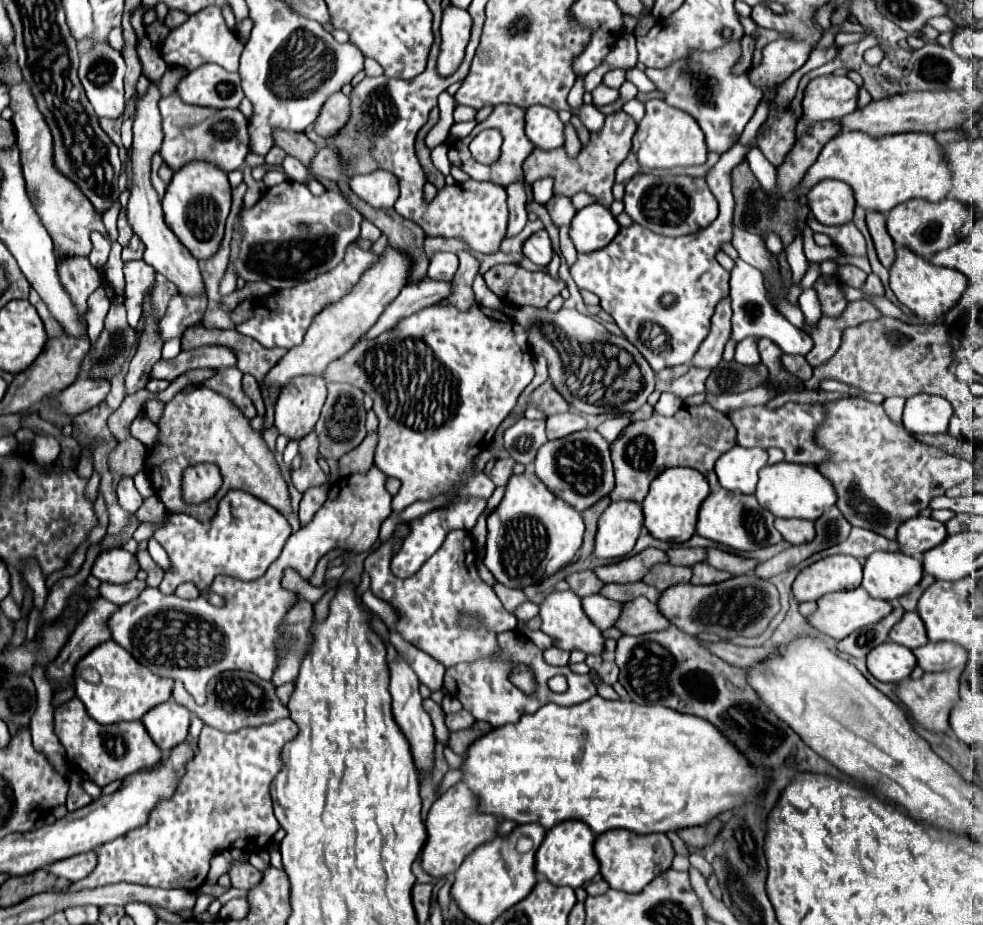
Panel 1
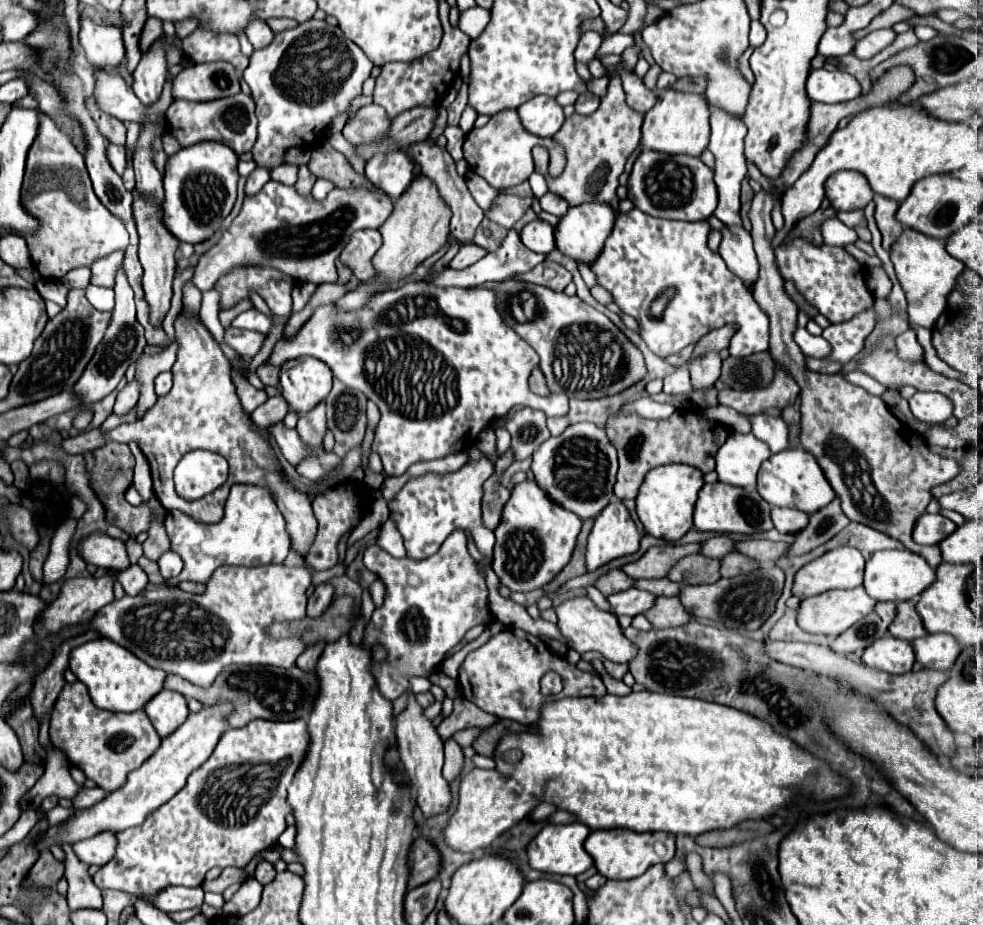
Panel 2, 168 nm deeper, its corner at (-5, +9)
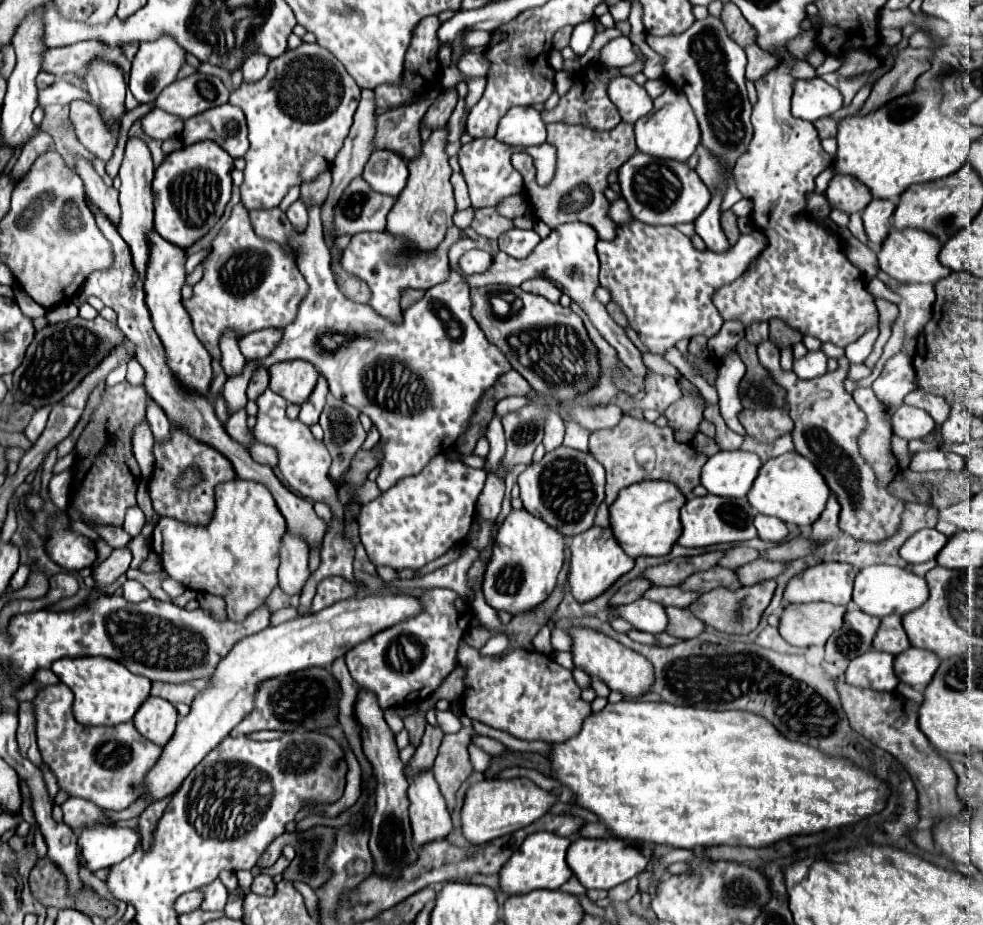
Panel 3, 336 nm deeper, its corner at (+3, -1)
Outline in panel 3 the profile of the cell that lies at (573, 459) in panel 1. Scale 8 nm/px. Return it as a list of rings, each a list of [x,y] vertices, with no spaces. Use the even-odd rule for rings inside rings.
[[[560,446],[536,464],[530,464],[520,476],[520,498],[524,510],[544,520],[564,536],[576,536],[588,530],[594,522],[596,510],[604,500],[604,468],[588,452]]]

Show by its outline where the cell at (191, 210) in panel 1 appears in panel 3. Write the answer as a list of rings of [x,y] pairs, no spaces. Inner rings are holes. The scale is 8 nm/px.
[[[198,142],[192,146],[184,146],[180,150],[170,152],[164,162],[156,168],[154,172],[154,180],[152,180],[152,192],[154,192],[154,228],[156,232],[166,238],[168,242],[180,246],[180,248],[188,248],[192,246],[198,238],[202,238],[222,216],[224,206],[230,200],[230,190],[232,190],[232,178],[230,172],[234,168],[234,160],[230,158],[230,154],[216,146],[216,142]]]

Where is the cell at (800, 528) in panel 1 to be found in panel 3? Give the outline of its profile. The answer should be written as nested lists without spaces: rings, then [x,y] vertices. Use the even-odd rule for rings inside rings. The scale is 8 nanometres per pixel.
[[[756,514],[754,518],[754,526],[758,530],[758,538],[764,542],[782,542],[788,534],[788,528],[784,522],[780,522],[778,518],[772,516],[764,516],[764,514]]]

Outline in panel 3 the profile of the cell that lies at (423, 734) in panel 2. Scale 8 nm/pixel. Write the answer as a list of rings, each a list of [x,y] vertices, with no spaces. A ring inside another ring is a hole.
[[[430,770],[410,778],[408,798],[416,848],[434,840],[442,840],[452,832],[452,820],[446,810],[444,796],[440,794],[440,788]]]

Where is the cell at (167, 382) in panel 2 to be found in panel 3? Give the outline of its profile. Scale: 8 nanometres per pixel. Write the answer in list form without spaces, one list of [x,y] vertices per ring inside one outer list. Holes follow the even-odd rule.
[[[148,400],[148,410],[146,410],[146,418],[148,418],[148,424],[150,424],[150,430],[154,434],[154,440],[156,442],[164,442],[170,434],[170,422],[164,414],[164,410],[154,402],[154,400]]]

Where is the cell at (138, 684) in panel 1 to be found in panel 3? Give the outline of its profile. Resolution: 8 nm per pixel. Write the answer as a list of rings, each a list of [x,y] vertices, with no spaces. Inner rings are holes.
[[[100,656],[60,658],[52,664],[52,672],[74,694],[74,718],[84,726],[116,726],[134,718],[140,704],[150,696],[150,680],[132,674],[116,660]]]

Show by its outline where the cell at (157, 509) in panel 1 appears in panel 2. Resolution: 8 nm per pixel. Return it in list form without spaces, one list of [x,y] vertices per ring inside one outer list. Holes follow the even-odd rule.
[[[160,518],[150,522],[148,538],[146,538],[146,542],[142,546],[144,546],[144,556],[150,558],[150,560],[158,560],[160,554],[164,554],[170,548],[170,540],[166,536],[164,522]]]

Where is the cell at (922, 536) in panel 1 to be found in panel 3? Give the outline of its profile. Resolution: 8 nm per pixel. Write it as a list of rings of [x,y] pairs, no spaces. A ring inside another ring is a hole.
[[[918,530],[916,534],[912,534],[900,548],[900,556],[908,562],[908,564],[922,564],[928,560],[934,560],[938,556],[938,552],[946,546],[948,538],[944,534],[940,534],[938,530]]]

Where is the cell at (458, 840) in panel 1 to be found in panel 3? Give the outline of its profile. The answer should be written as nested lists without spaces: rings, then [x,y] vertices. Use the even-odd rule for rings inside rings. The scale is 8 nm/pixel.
[[[530,778],[510,780],[482,780],[468,788],[462,808],[462,832],[470,844],[486,844],[494,838],[512,834],[536,820],[540,820],[554,804],[558,796],[538,788]]]

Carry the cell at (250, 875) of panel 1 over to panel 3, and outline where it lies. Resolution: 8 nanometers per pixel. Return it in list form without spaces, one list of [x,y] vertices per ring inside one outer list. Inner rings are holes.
[[[260,874],[260,876],[256,876],[254,882],[252,882],[252,892],[256,892],[256,894],[272,896],[274,890],[276,890],[276,884],[274,884],[272,876],[268,876],[268,874]]]

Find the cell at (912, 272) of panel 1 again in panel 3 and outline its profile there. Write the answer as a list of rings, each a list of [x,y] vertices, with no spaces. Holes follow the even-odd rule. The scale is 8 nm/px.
[[[892,230],[888,238],[882,242],[882,248],[878,252],[878,268],[896,278],[898,282],[906,284],[936,282],[952,272],[940,264],[938,252],[940,252],[938,238],[932,238],[932,234],[924,230]]]

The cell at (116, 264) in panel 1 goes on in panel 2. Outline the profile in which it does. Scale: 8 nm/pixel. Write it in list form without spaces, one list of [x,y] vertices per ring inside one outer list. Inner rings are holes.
[[[118,266],[116,270],[116,284],[114,284],[114,292],[116,292],[116,306],[112,310],[112,320],[108,324],[106,336],[104,340],[98,344],[92,360],[88,362],[84,374],[80,376],[80,380],[74,384],[74,392],[80,394],[86,402],[98,402],[104,396],[108,396],[118,382],[124,378],[128,366],[132,362],[136,362],[140,358],[140,354],[144,352],[146,340],[144,340],[144,326],[136,320],[136,310],[134,310],[134,294],[132,288],[128,284],[128,278],[124,276],[124,268]]]

